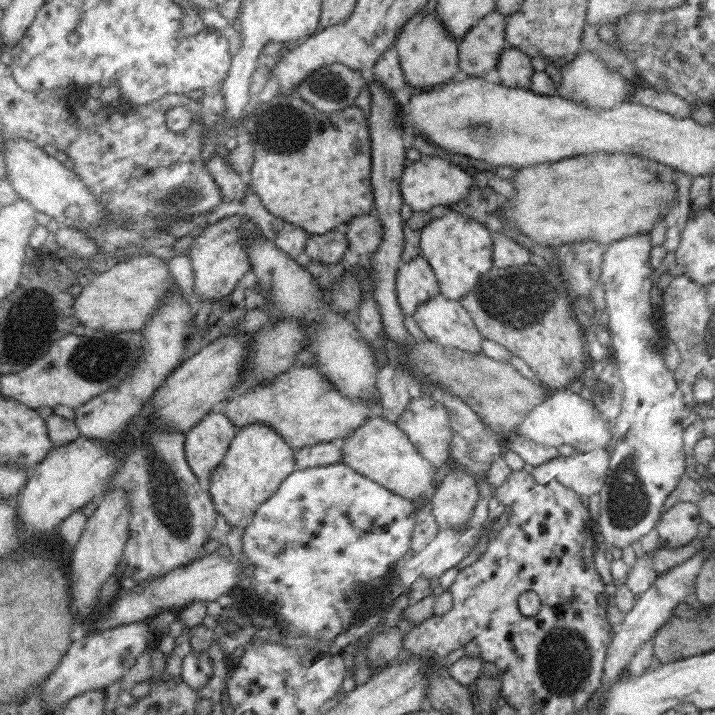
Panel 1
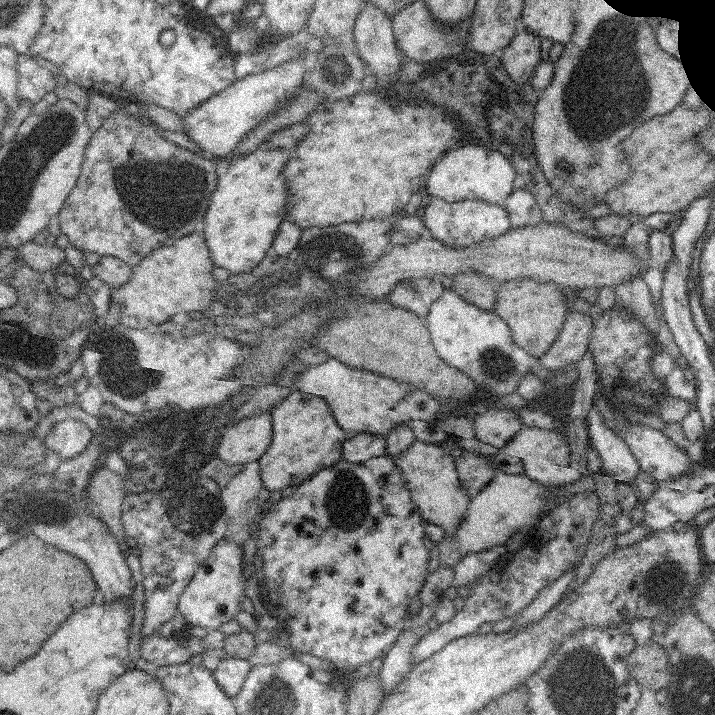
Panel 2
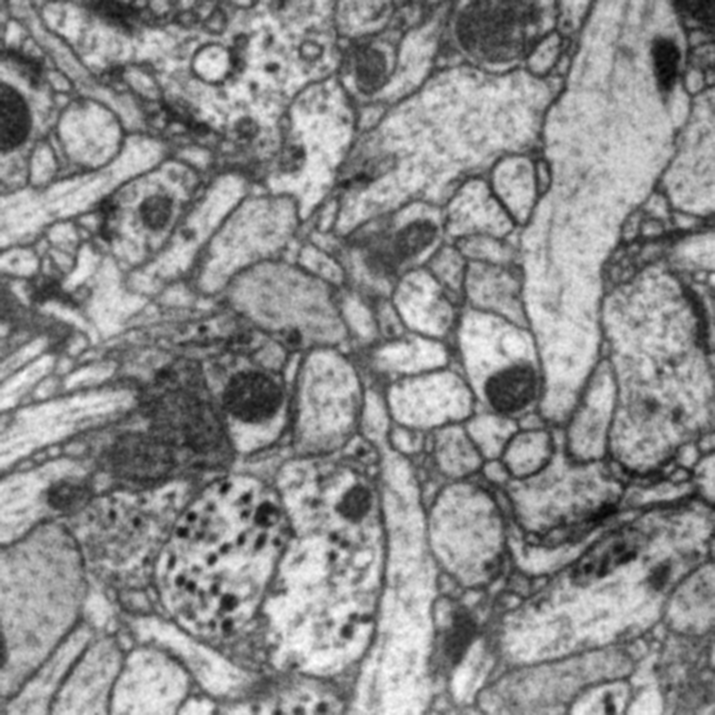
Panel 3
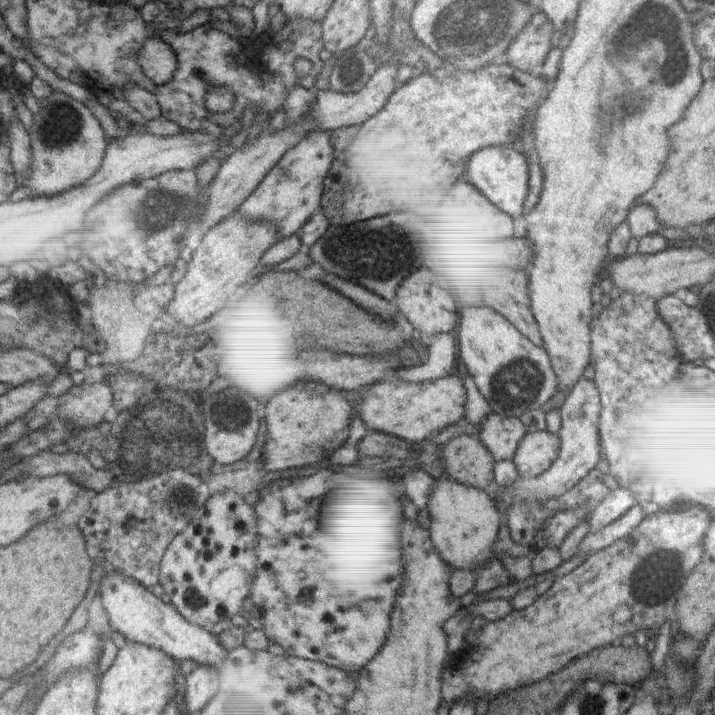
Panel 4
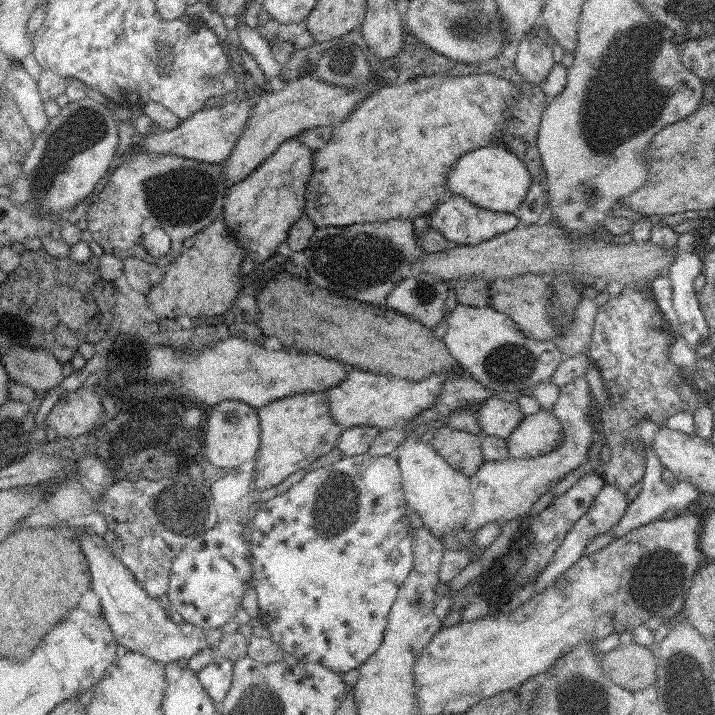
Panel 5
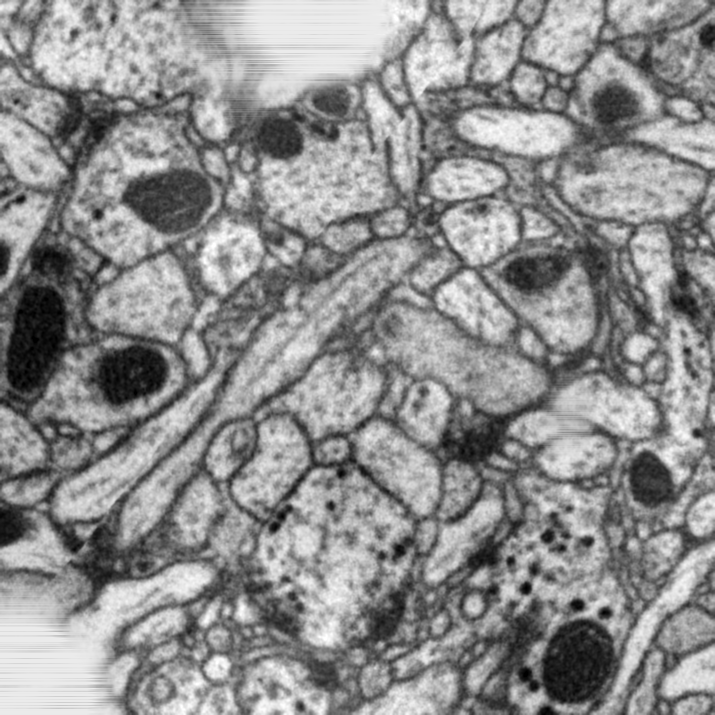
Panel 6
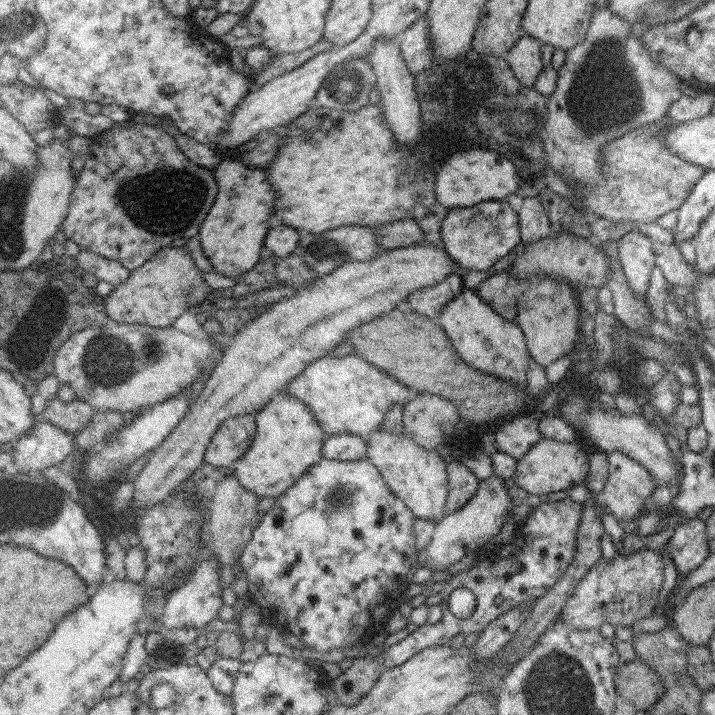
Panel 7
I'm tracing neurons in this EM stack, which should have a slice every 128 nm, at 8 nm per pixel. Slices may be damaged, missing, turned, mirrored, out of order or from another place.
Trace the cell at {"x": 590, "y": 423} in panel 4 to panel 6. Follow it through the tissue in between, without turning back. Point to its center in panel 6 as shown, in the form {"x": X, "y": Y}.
{"x": 459, "y": 541}

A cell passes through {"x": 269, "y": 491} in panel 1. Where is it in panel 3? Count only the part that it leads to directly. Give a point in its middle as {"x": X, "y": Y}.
{"x": 329, "y": 395}

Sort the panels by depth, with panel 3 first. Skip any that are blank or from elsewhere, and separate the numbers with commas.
3, 4, 5, 2, 7, 6, 1

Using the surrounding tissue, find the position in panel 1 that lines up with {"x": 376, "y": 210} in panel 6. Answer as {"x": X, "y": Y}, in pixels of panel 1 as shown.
{"x": 363, "y": 219}

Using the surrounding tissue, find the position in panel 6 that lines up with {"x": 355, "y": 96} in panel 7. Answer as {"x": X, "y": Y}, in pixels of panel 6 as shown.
{"x": 343, "y": 105}

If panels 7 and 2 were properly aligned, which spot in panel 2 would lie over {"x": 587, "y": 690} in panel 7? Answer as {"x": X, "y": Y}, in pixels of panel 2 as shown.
{"x": 609, "y": 678}

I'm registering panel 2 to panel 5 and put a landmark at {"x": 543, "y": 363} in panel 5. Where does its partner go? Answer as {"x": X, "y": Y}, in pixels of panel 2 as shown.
{"x": 535, "y": 370}

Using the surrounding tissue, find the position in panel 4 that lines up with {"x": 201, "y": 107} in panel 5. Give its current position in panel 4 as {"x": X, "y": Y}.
{"x": 204, "y": 114}

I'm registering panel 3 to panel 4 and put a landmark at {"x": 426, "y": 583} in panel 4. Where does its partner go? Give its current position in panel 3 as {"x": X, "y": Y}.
{"x": 421, "y": 575}

